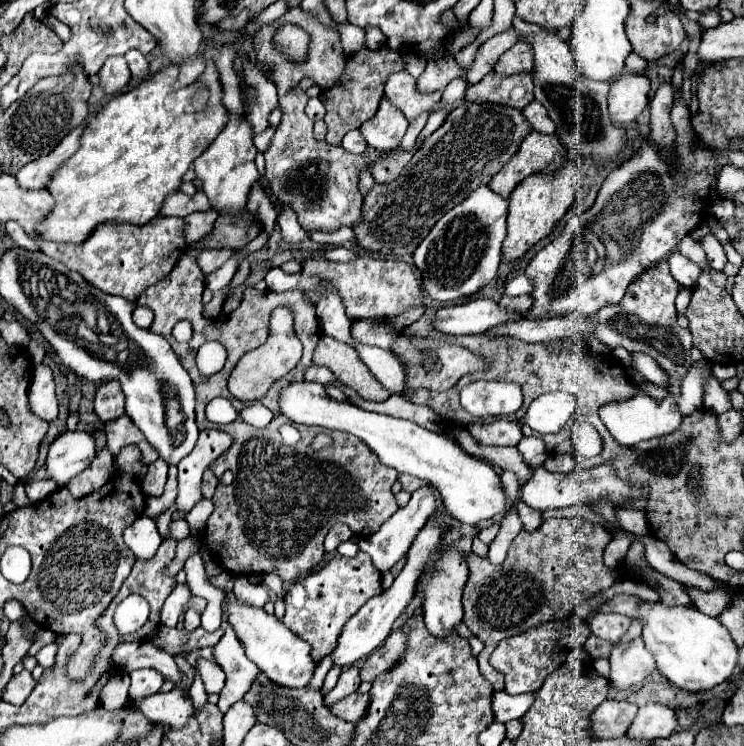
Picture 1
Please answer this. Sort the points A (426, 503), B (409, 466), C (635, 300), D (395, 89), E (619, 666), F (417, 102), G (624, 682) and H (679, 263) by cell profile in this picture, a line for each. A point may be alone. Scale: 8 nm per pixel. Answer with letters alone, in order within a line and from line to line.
A
B
C
D F
E G
H

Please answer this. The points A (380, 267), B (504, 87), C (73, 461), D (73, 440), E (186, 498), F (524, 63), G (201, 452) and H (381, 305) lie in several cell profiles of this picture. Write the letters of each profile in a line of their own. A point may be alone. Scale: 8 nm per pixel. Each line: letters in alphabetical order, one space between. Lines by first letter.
A H
B
C D
E G
F

